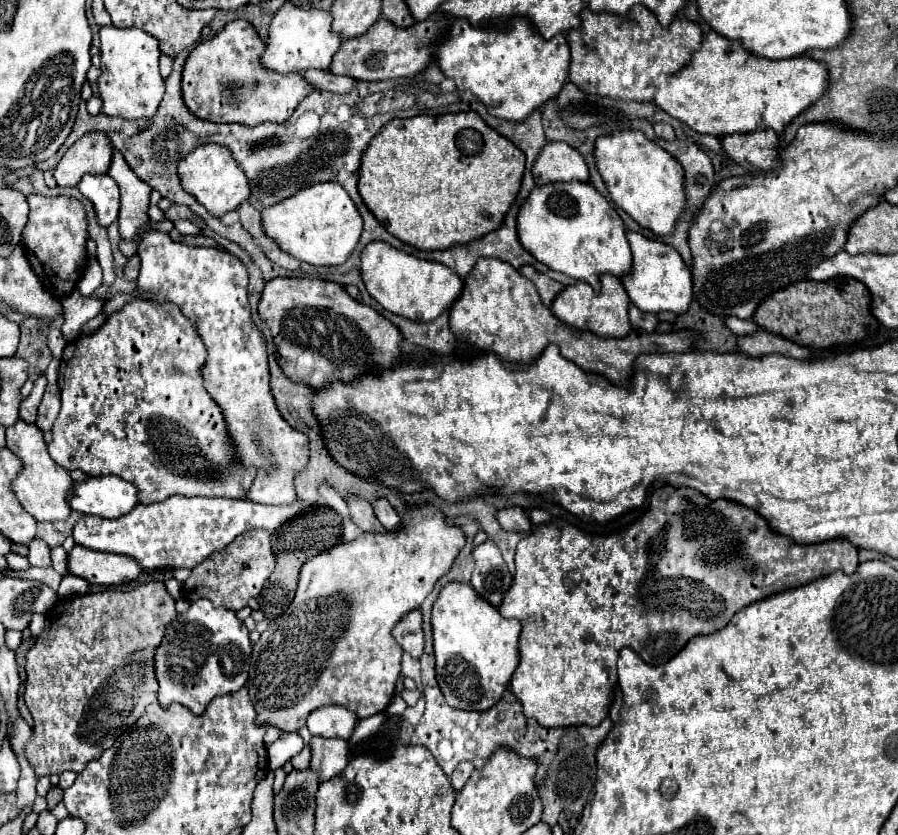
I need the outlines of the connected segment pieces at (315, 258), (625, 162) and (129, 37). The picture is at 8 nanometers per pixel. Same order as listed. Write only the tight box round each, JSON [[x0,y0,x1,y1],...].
[[261,183,363,265],[593,129,685,235],[97,25,165,119]]

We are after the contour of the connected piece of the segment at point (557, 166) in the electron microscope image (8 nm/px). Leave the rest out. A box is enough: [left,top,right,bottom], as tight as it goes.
[533,141,589,185]

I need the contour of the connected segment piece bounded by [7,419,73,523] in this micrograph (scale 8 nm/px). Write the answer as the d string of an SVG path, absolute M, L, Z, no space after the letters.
M19 419L15 425L7 427L7 449L13 451L23 461L23 471L19 471L17 479L13 481L13 493L17 495L25 511L31 513L37 521L53 523L67 519L71 513L71 507L67 503L67 493L71 491L73 481L69 477L69 471L53 463L53 459L49 457L43 433L37 429L37 425L29 425Z

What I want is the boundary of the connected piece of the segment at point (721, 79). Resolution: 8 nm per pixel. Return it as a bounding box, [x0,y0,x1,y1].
[653,31,829,137]

